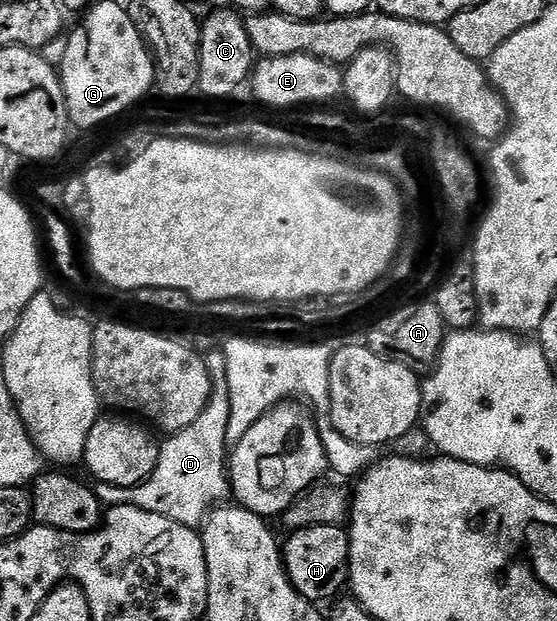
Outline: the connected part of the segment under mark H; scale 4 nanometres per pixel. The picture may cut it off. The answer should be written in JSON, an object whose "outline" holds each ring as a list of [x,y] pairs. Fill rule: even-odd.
{"outline":[[[318,525],[317,527],[299,527],[283,540],[282,554],[284,568],[292,587],[298,589],[302,597],[311,603],[323,604],[323,599],[335,600],[340,590],[348,583],[348,558],[350,545],[348,532],[340,525]]]}

